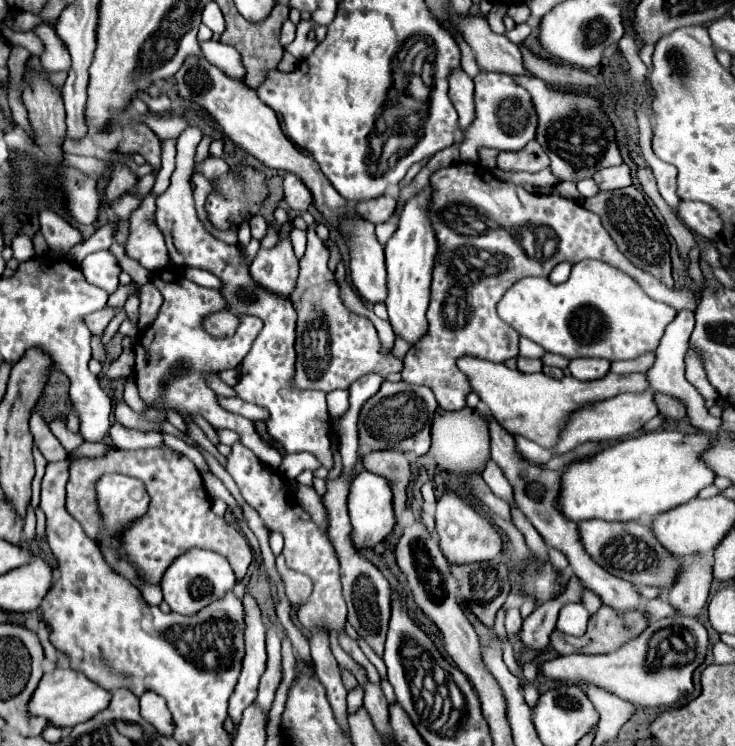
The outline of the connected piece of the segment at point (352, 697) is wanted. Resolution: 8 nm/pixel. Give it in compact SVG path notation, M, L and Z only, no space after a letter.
M359 685L347 694L347 712L355 712L363 705L363 691Z

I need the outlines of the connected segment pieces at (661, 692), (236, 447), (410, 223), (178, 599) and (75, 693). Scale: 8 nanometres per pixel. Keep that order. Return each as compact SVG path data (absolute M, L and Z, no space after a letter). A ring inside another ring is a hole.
M670 616L662 620L654 620L648 624L648 628L634 640L626 642L620 650L612 654L592 656L592 654L570 654L570 656L558 656L550 662L542 664L542 674L548 680L562 682L562 684L594 684L610 694L616 694L618 698L630 700L636 706L670 706L678 702L682 696L690 694L694 690L692 686L692 674L694 670L704 662L708 650L708 632L706 626L698 618L690 616ZM662 628L678 628L678 630L690 630L696 638L696 658L684 666L662 666L662 668L648 668L646 654L648 654L648 642L654 636L654 632Z
M242 442L232 444L232 452L226 458L226 470L234 478L234 482L240 488L242 498L260 514L268 530L276 530L284 536L284 558L288 568L302 572L312 578L314 590L308 598L308 602L300 608L298 618L304 628L324 626L324 628L342 628L346 622L346 602L342 596L342 584L340 584L340 564L336 560L332 542L324 532L318 530L318 526L312 522L310 514L294 500L290 498L288 482L286 478L274 470L272 466L260 462Z
M428 186L424 192L414 196L412 200L406 202L398 230L394 236L388 240L384 246L386 252L386 270L388 270L388 316L390 324L394 330L396 338L406 340L410 346L416 344L416 340L422 340L428 332L428 320L426 320L426 308L430 300L430 280L432 280L432 266L434 266L434 256L436 256L436 236L428 220L428 200L430 200L432 188Z
M192 548L186 554L178 556L178 560L172 562L172 568L166 570L160 588L164 592L164 602L168 602L172 612L192 616L212 604L214 600L224 598L224 594L234 586L234 574L228 564L228 560L212 550L200 550Z
M56 668L42 676L32 700L28 702L28 714L44 716L48 724L58 728L74 728L80 722L88 722L110 702L110 692L88 680L82 672L72 668Z

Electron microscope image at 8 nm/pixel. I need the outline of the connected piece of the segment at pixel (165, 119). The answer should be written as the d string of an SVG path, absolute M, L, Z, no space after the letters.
M146 114L144 122L162 138L176 138L184 128L186 128L186 122L180 118L180 116L170 116L170 114Z

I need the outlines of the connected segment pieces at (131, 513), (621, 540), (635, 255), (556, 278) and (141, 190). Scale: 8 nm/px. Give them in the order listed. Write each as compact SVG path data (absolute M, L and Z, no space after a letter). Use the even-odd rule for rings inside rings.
M104 474L96 482L98 506L108 530L116 536L148 510L148 494L140 480L124 474Z
M586 520L578 524L580 540L584 544L584 550L588 556L600 564L604 570L608 570L614 576L620 576L636 586L660 586L668 588L672 580L676 578L676 572L682 566L682 558L674 558L668 552L664 554L664 548L654 538L648 526L638 522L604 522L604 520ZM618 550L618 558L616 558Z
M634 186L628 188L620 188L620 190L612 190L612 192L598 192L596 196L584 200L584 206L598 214L602 218L604 228L608 230L610 238L616 242L618 250L632 260L636 266L640 266L642 270L650 272L652 276L660 278L666 286L672 286L672 264L670 264L670 244L668 244L668 236L662 230L662 224L658 222L658 218L652 214L650 206L646 204L644 192L640 192Z
M564 262L564 264L558 264L552 272L550 272L550 280L554 282L554 284L560 284L560 282L566 282L568 280L568 276L570 276L570 266L572 264L568 264L568 262Z
M146 174L146 176L142 176L142 178L140 178L140 184L138 184L138 188L132 188L130 192L138 192L140 196L146 196L146 194L152 190L152 186L154 186L154 180L156 180L156 176L154 176L154 174Z

